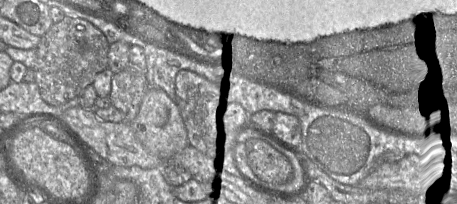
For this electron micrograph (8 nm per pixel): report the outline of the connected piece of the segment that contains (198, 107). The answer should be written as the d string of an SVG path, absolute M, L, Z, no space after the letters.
M180 70L175 77L175 92L188 144L220 164L223 162L223 132L220 133L220 101L214 86L194 72Z

